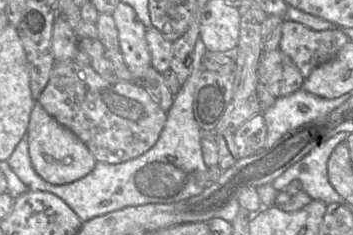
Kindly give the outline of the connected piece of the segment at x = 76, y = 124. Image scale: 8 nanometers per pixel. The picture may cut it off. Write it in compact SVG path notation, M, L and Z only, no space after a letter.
M55 60L49 81L37 102L57 122L72 131L87 146L96 161L110 164L134 159L150 150L157 142L167 120L167 113L139 83L124 81L115 74L101 76L91 65L80 65L74 60Z

